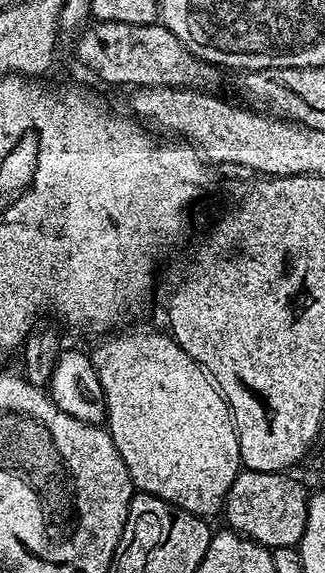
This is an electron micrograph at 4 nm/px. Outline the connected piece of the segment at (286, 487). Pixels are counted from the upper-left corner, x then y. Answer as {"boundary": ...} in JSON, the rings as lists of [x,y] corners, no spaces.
{"boundary":[[[243,468],[226,496],[224,518],[230,524],[227,526],[271,551],[289,545],[297,546],[308,519],[308,489],[290,476],[294,475]]]}

